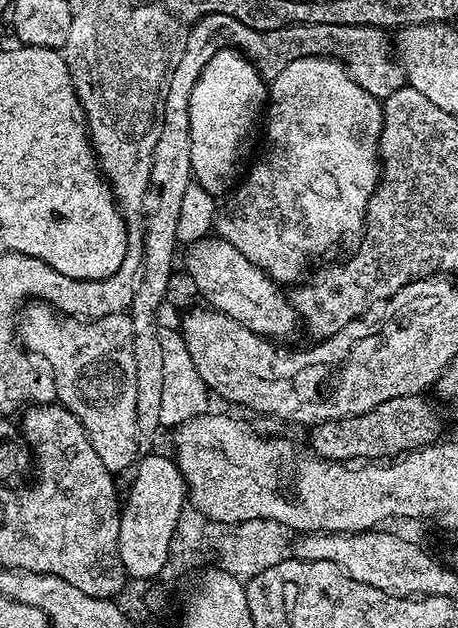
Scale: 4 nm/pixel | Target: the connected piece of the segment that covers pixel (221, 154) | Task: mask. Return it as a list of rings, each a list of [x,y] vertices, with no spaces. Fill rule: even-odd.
[[[224,47],[207,61],[191,89],[189,120],[191,121],[191,169],[193,179],[214,197],[232,192],[246,170],[245,158],[253,151],[253,134],[258,134],[259,120],[267,107],[267,83],[248,55],[231,47]]]

